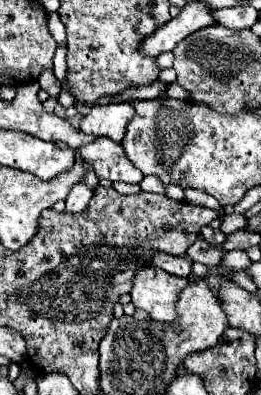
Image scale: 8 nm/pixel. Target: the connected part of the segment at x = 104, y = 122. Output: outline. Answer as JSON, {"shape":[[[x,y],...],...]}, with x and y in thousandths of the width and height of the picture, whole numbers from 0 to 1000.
{"shape":[[[410,261],[410,266],[356,266],[349,286],[318,301],[310,332],[418,347],[464,362],[479,342],[479,322],[517,291],[517,271],[502,261]]]}

